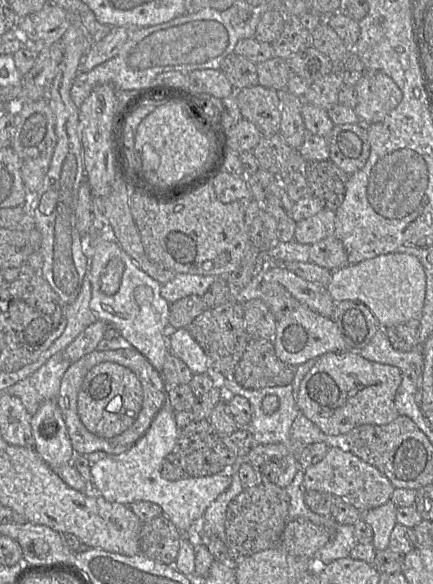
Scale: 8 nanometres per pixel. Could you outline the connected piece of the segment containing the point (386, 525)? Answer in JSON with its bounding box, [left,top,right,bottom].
[363,501,397,551]

